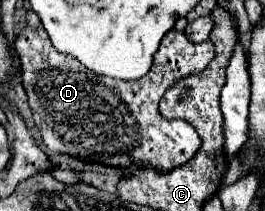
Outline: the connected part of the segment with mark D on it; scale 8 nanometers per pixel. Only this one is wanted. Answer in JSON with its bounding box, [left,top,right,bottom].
[16,27,214,173]

